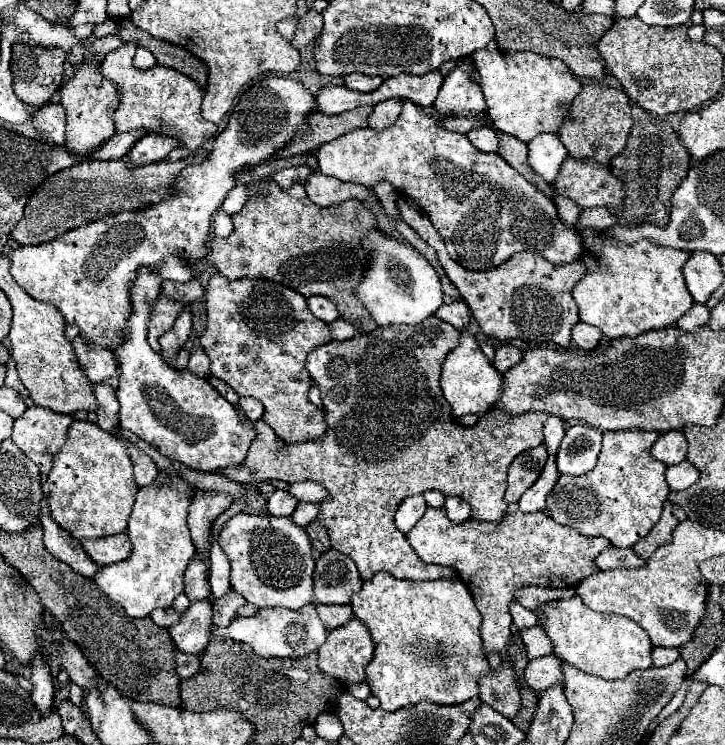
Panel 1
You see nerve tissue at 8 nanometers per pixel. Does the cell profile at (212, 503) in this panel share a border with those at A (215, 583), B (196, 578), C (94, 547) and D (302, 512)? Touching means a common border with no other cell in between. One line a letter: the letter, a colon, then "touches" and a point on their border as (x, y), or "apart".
A: touches (209, 552)
B: touches (201, 558)
C: apart
D: apart

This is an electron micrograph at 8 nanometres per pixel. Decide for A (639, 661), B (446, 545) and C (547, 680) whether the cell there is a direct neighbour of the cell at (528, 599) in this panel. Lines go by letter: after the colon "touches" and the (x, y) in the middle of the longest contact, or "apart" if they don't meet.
A: touches (554, 600)
B: touches (541, 586)
C: apart

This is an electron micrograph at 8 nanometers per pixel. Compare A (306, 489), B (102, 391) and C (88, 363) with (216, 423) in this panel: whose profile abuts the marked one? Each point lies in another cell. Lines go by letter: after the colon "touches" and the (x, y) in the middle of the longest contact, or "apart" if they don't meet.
A: apart
B: touches (119, 408)
C: touches (117, 359)

